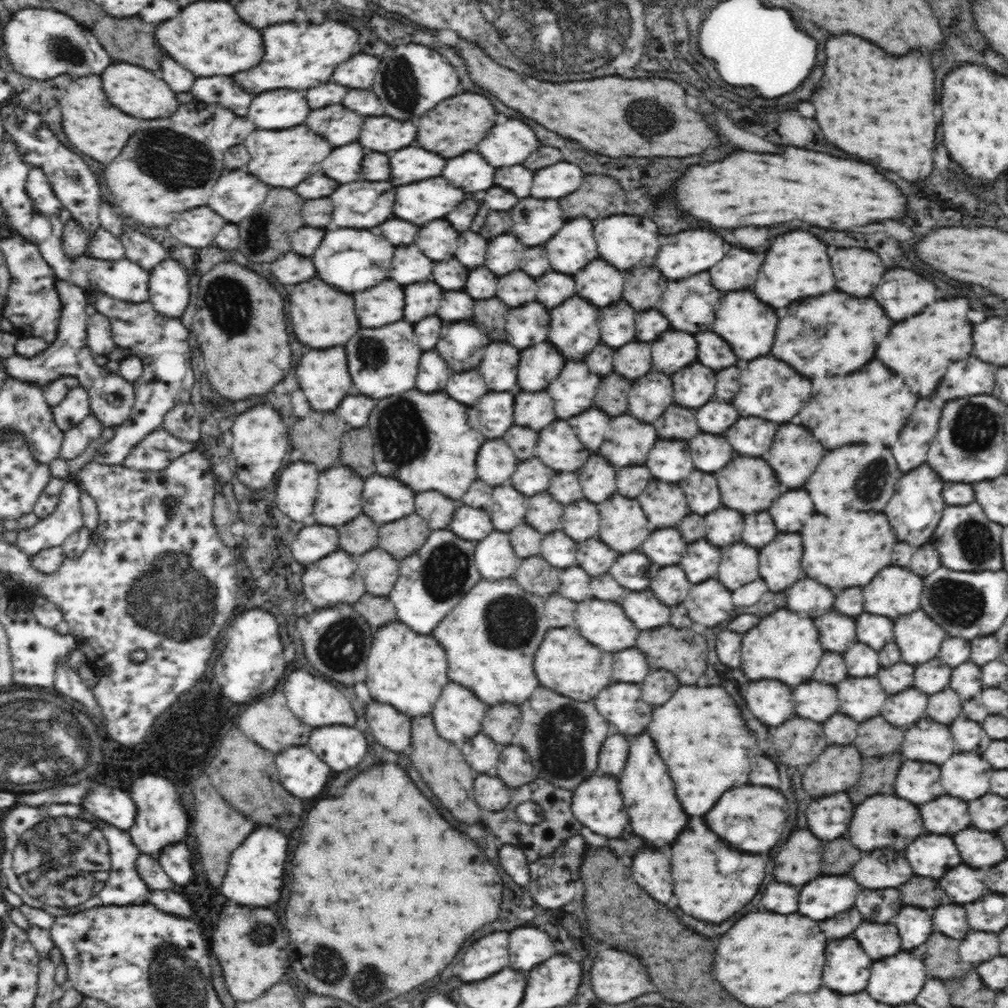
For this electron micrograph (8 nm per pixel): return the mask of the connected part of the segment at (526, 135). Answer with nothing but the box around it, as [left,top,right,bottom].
[478,120,538,168]

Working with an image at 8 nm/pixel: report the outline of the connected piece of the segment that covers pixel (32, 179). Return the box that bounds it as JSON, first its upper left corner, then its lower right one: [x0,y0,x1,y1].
[25,167,63,216]

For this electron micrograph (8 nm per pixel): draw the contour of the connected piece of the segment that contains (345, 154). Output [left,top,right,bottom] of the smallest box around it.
[322,144,364,184]

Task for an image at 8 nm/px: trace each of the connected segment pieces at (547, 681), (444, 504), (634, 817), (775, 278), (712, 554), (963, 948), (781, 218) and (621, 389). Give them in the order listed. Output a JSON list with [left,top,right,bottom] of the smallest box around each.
[[534,628,614,702],[416,492,456,530],[618,734,688,848],[754,232,834,308],[680,540,720,584],[960,932,1000,964],[672,146,906,228],[594,374,632,416]]

